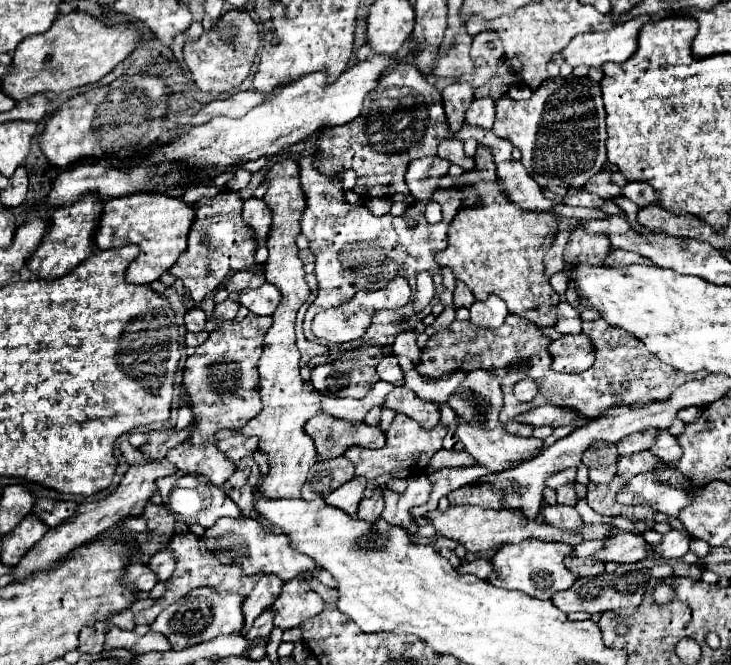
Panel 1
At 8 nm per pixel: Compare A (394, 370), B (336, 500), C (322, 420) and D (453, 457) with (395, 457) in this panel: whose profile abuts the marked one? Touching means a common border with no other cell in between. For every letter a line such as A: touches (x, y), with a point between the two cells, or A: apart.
A: apart
B: touches (365, 483)
C: touches (366, 447)
D: touches (431, 458)

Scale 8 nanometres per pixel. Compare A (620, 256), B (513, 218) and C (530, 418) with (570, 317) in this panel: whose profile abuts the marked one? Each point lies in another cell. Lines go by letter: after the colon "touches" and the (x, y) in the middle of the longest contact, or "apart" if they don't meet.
A: apart
B: touches (556, 313)
C: apart

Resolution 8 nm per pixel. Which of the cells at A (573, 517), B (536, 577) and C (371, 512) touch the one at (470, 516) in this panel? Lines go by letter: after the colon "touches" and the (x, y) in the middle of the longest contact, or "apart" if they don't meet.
A: touches (561, 528)
B: touches (536, 538)
C: apart

